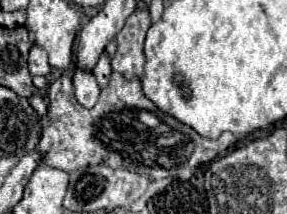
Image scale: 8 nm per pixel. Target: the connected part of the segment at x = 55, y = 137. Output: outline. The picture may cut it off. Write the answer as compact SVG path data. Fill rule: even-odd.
M111 73L109 85L105 89L101 89L99 101L93 109L83 109L83 105L79 105L75 101L75 91L73 91L73 81L69 75L61 75L57 77L51 85L49 85L49 127L43 129L41 139L35 147L37 153L41 153L41 163L49 165L49 167L57 167L63 169L67 173L81 169L81 167L89 167L89 165L107 165L113 169L127 169L127 171L135 171L143 177L147 177L149 181L155 179L163 179L163 177L173 177L177 173L179 167L201 167L207 165L211 161L215 161L217 157L223 157L235 143L237 137L233 133L223 133L219 139L205 139L201 137L197 131L193 131L191 127L179 123L177 119L173 119L167 113L161 113L153 101L149 101L141 89L141 81L139 79L125 79L121 73ZM143 113L153 113L159 117L159 125L157 127L149 127L143 123L141 115Z

